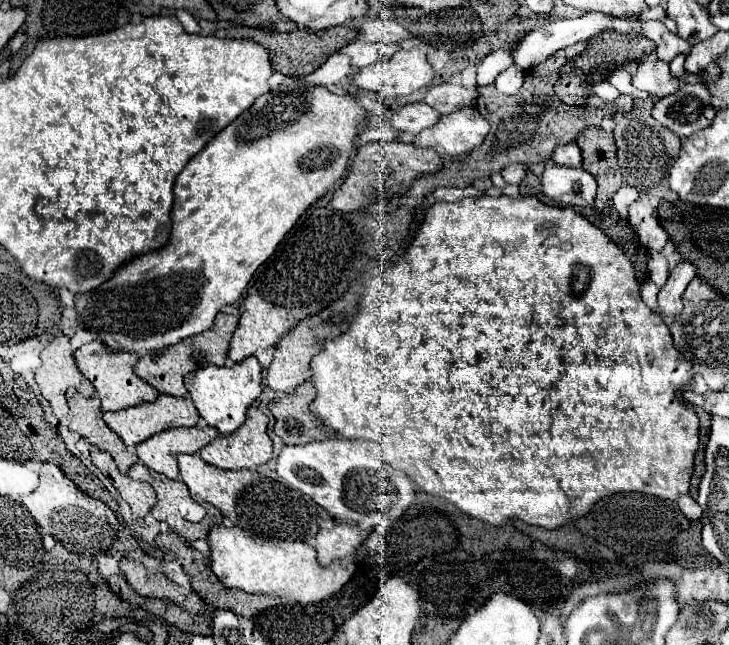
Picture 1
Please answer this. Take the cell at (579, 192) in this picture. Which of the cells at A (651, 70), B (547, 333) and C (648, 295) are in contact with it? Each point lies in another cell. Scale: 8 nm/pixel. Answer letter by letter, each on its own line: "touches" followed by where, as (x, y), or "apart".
A: apart
B: touches (571, 207)
C: apart

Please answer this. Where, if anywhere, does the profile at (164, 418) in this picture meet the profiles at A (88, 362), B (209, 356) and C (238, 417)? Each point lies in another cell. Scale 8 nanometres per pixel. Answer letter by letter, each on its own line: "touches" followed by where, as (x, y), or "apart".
A: touches (134, 405)
B: touches (173, 395)
C: touches (195, 407)

